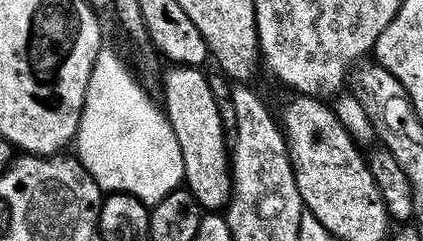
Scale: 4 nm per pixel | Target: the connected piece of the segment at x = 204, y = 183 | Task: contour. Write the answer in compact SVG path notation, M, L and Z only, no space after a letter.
M174 65L165 72L164 87L165 83L164 114L184 153L185 186L198 198L203 208L225 208L232 199L232 159L228 154L228 132L222 127L220 109L210 88L207 72L197 67Z

